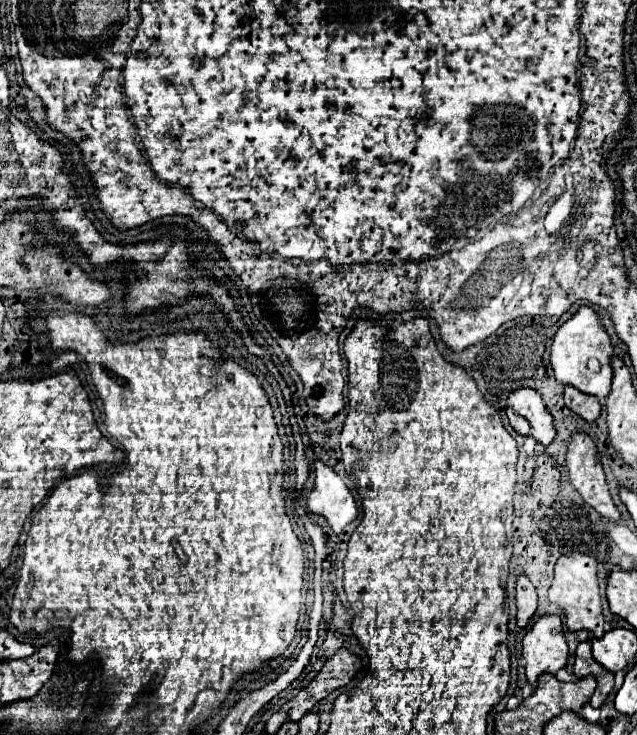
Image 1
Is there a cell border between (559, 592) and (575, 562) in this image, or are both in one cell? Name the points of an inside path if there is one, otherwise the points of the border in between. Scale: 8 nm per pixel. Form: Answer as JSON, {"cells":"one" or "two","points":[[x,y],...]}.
{"cells":"one","points":[[566,576]]}

